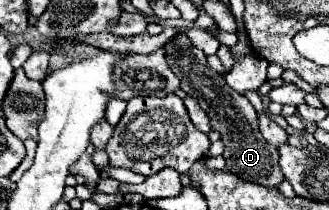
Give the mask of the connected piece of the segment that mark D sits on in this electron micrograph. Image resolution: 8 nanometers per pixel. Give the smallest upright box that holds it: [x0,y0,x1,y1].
[167,34,285,186]

